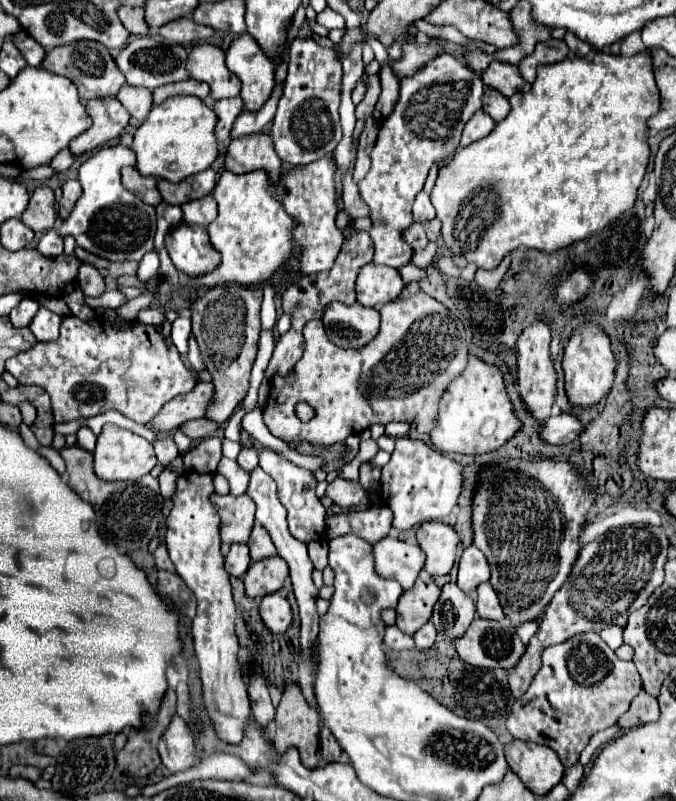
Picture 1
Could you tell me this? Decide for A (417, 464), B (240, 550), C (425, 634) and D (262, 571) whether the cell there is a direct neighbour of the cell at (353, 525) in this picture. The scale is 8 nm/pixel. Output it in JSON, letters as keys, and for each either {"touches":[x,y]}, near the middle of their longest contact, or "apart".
{"A":{"touches":[390,509]},"B":"apart","C":"apart","D":"apart"}

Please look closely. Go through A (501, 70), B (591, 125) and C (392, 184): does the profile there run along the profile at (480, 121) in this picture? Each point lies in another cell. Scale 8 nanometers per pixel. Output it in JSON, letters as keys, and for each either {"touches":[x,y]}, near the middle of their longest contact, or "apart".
{"A":"apart","B":{"touches":[480,138]},"C":{"touches":[465,123]}}

